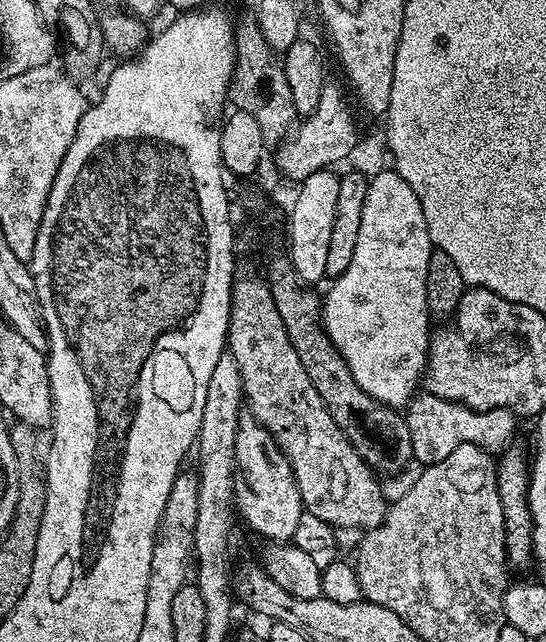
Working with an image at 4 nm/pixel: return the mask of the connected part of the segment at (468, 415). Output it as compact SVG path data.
M425 391L412 397L406 408L406 419L413 442L412 459L417 465L427 466L442 462L459 444L470 443L479 448L486 448L493 454L503 453L513 443L516 436L518 417L509 408L491 408L478 410L467 408L446 398L438 398L434 393Z

